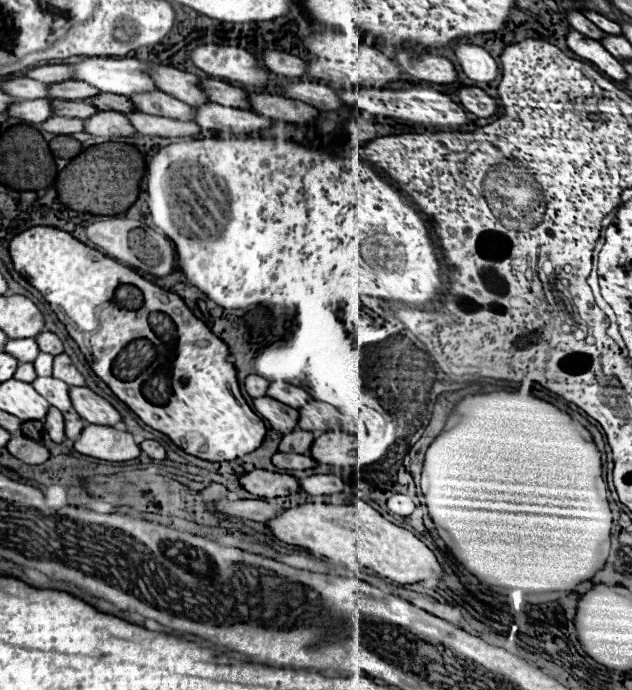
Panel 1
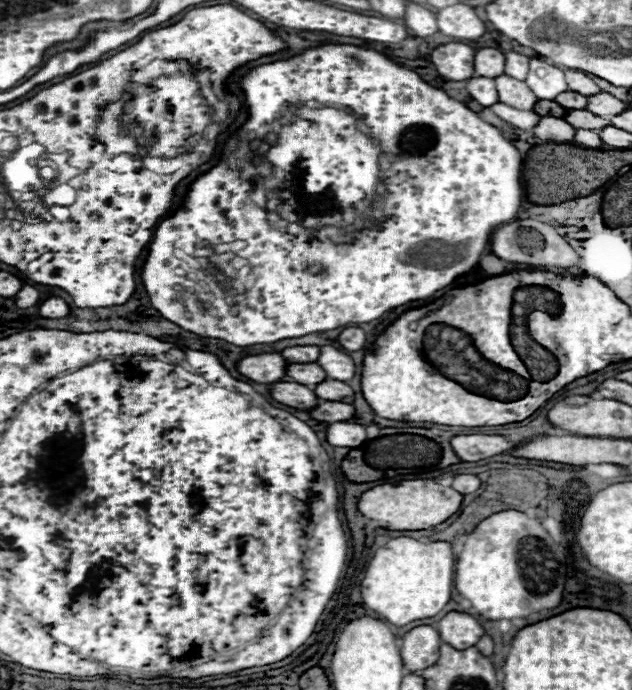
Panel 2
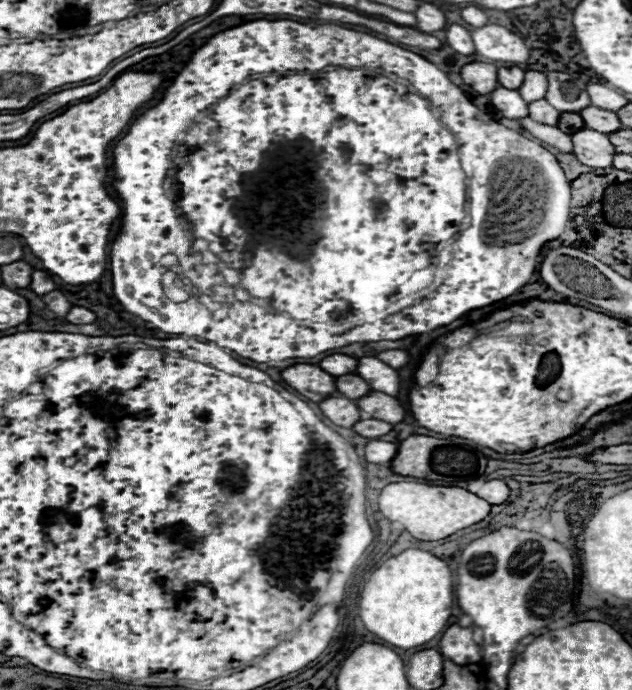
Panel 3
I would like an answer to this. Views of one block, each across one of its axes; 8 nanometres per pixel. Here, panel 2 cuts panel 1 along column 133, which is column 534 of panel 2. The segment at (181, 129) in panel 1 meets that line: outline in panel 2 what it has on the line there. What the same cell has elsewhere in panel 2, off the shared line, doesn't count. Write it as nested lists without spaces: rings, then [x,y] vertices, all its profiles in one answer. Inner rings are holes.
[[[502,102],[492,104],[490,110],[492,110],[498,118],[502,118],[504,122],[508,122],[508,124],[520,128],[520,130],[532,130],[532,128],[538,124],[538,120],[540,120],[540,116],[538,116],[534,110],[516,110],[516,108],[506,106],[506,104],[502,104]]]

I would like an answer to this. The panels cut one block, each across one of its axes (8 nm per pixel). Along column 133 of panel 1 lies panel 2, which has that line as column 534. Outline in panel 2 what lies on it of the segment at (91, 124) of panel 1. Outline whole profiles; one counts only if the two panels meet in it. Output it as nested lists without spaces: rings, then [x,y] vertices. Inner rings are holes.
[[[542,116],[538,126],[534,126],[534,136],[546,142],[572,142],[574,126],[570,126],[564,118]]]

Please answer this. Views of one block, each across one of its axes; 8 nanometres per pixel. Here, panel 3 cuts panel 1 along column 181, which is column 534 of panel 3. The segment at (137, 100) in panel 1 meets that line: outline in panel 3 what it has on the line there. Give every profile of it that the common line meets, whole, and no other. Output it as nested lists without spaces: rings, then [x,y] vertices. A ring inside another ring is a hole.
[[[546,100],[530,102],[530,104],[528,104],[528,116],[534,118],[536,122],[550,124],[550,126],[556,126],[556,124],[558,124],[558,118],[560,118],[560,114],[556,112],[556,108],[552,108]]]

